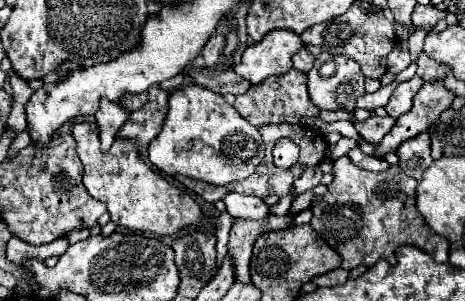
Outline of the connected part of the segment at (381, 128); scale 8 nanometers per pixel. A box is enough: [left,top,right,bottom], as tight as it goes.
[354,115,396,143]

